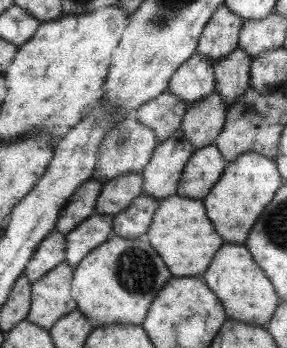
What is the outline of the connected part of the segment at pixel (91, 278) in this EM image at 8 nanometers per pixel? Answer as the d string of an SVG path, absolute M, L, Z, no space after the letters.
M111 235L98 247L91 249L74 267L71 297L94 328L106 324L140 325L146 317L150 301L168 279L168 269L145 237Z

